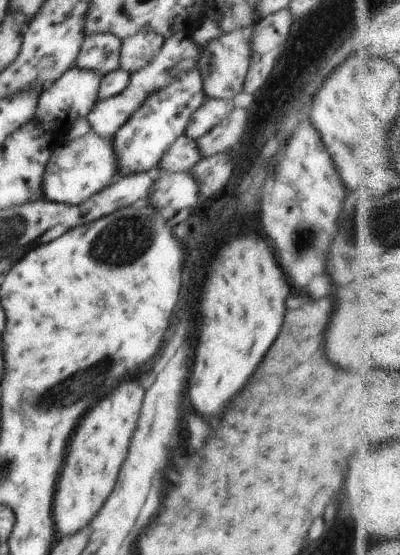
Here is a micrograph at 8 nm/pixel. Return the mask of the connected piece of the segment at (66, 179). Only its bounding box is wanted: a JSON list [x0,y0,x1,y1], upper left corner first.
[42,131,118,205]

